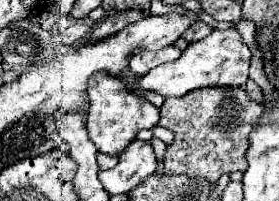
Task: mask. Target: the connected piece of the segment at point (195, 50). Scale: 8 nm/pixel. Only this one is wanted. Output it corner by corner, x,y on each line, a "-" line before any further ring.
237,29
227,31
213,31
201,41
193,41
183,49
181,57
153,67
147,75
141,75
135,79
135,87
143,91
153,91
167,97
183,97
185,93
199,89
199,87
221,87
221,85
245,85
249,77
249,47
243,43

